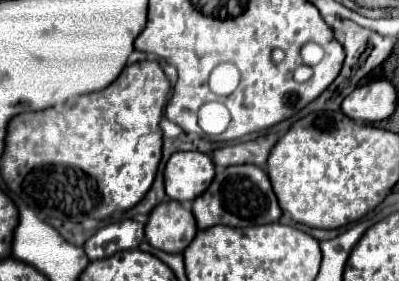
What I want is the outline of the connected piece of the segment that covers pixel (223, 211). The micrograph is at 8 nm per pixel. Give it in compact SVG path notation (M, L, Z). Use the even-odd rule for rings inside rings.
M254 164L228 166L220 172L216 172L208 190L192 202L192 214L196 216L200 230L216 226L216 224L246 228L246 226L252 224L252 212L254 212L254 224L276 222L282 216L278 200L272 192L272 184L268 188L266 170L260 168L260 166L254 166ZM252 186L254 186L254 190L252 190Z

